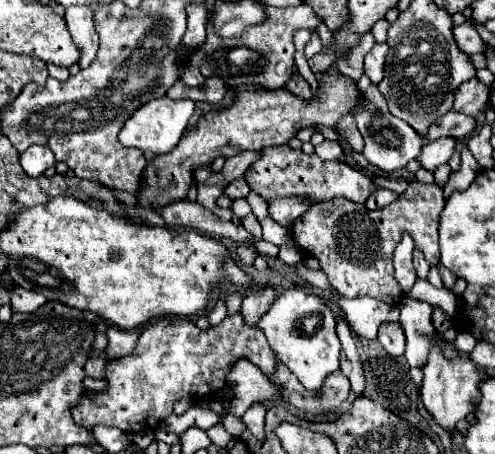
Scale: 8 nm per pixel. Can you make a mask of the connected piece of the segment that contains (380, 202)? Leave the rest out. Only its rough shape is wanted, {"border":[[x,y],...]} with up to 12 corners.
{"border":[[377,189],[365,206],[381,209],[392,203],[398,194],[388,189]]}

